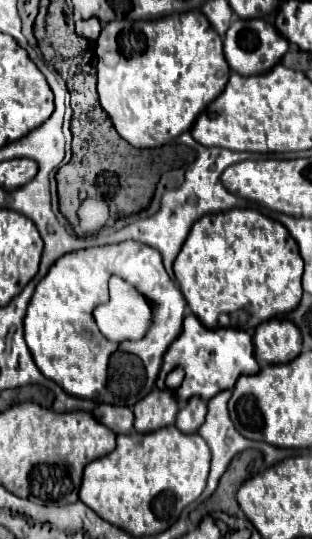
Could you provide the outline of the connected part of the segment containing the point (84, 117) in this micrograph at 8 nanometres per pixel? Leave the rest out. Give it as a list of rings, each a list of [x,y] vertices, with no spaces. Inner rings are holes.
[[[46,48],[42,52],[44,52],[46,60],[66,80],[66,86],[72,96],[72,110],[74,110],[72,126],[70,126],[70,130],[72,130],[72,160],[66,166],[62,166],[56,174],[60,212],[72,224],[72,228],[76,232],[80,232],[76,210],[78,210],[80,202],[90,196],[102,196],[110,204],[112,212],[114,210],[118,212],[118,216],[112,216],[114,220],[146,210],[154,194],[150,194],[150,182],[146,182],[146,174],[142,174],[142,170],[146,170],[146,166],[154,166],[154,170],[158,170],[158,178],[160,178],[160,174],[164,174],[166,170],[172,170],[182,164],[180,148],[162,146],[162,148],[152,148],[152,150],[140,150],[140,148],[130,146],[124,138],[118,136],[108,114],[104,112],[104,108],[98,102],[96,68],[94,68],[94,50],[92,48],[86,50],[86,54],[78,54],[78,58],[72,58],[72,60],[58,58],[52,48]],[[146,154],[166,154],[166,158],[146,158]]]

